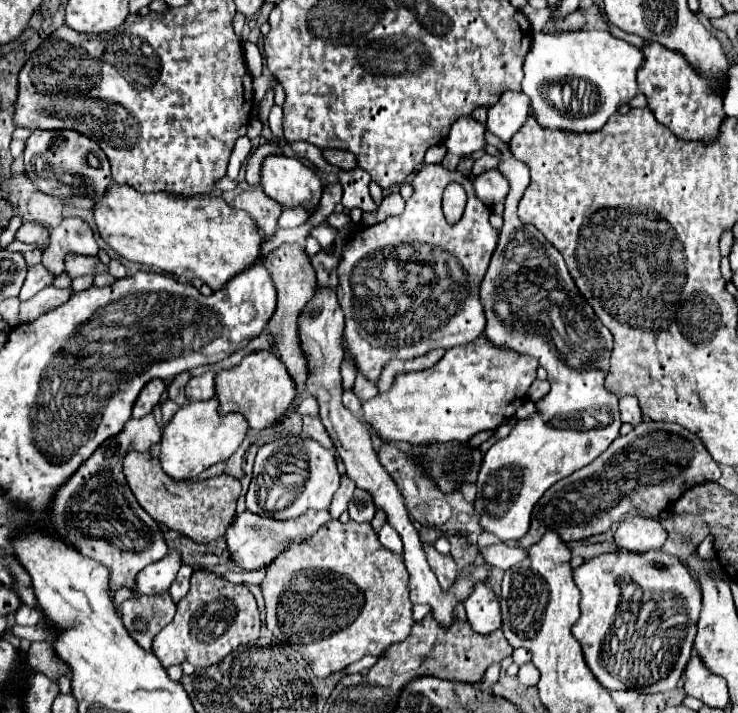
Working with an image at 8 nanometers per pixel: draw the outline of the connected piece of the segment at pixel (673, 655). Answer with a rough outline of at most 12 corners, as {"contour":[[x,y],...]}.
{"contour":[[664,551],[574,569],[572,635],[608,689],[674,689],[702,591]]}

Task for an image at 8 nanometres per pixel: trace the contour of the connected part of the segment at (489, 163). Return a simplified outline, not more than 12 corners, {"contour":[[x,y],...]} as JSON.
{"contour":[[484,155],[474,163],[472,175],[498,167],[498,159]]}

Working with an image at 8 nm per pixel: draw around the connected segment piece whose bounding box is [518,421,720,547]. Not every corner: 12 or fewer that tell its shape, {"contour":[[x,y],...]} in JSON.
{"contour":[[644,421],[564,477],[518,541],[604,533],[718,481],[704,443]]}

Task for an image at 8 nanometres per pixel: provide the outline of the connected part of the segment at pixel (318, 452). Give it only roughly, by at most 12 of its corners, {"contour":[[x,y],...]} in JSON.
{"contour":[[306,439],[308,479],[294,503],[276,519],[300,517],[308,509],[330,507],[340,485],[334,455]]}

